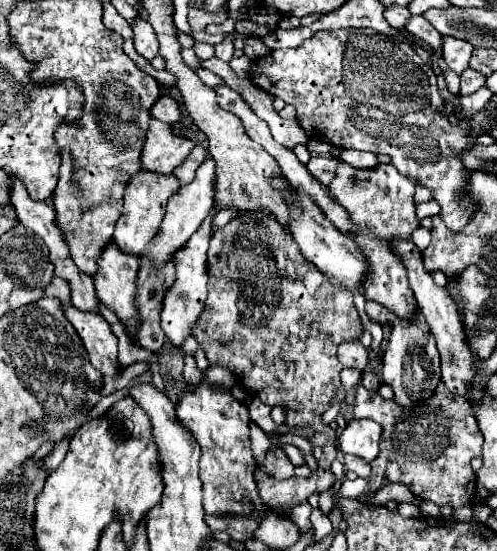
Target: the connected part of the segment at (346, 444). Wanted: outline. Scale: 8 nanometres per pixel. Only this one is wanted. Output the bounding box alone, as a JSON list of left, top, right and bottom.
[339,421,381,463]

